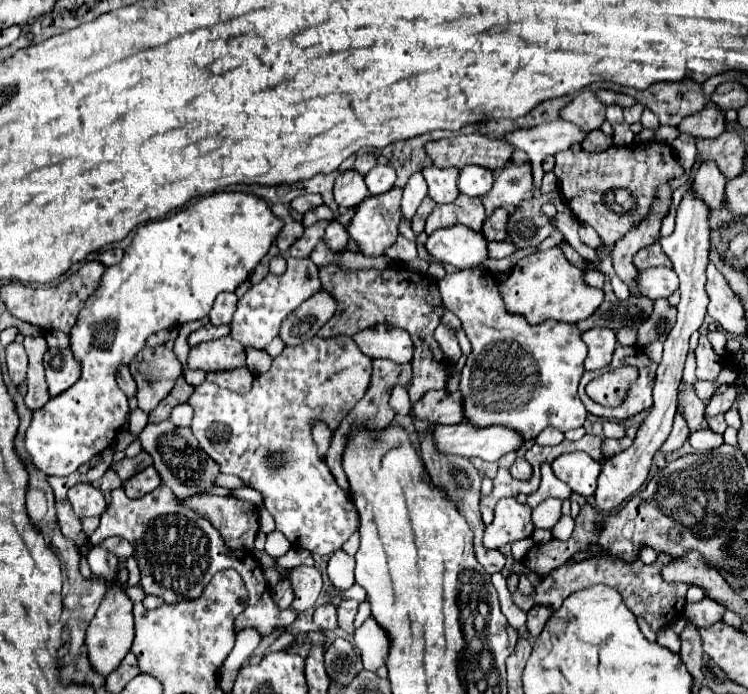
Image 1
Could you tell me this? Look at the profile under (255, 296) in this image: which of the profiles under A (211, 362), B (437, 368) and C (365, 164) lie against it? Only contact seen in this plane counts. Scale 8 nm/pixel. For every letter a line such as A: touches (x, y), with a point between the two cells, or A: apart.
A: touches (237, 341)
B: touches (319, 278)
C: apart

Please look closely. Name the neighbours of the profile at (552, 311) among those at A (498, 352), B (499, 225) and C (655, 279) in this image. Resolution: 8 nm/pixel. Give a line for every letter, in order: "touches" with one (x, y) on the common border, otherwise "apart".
A: touches (524, 314)
B: apart
C: apart

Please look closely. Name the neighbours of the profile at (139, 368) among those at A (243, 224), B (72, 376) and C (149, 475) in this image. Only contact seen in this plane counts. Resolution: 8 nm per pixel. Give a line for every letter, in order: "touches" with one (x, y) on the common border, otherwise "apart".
A: touches (137, 354)
B: apart
C: apart

